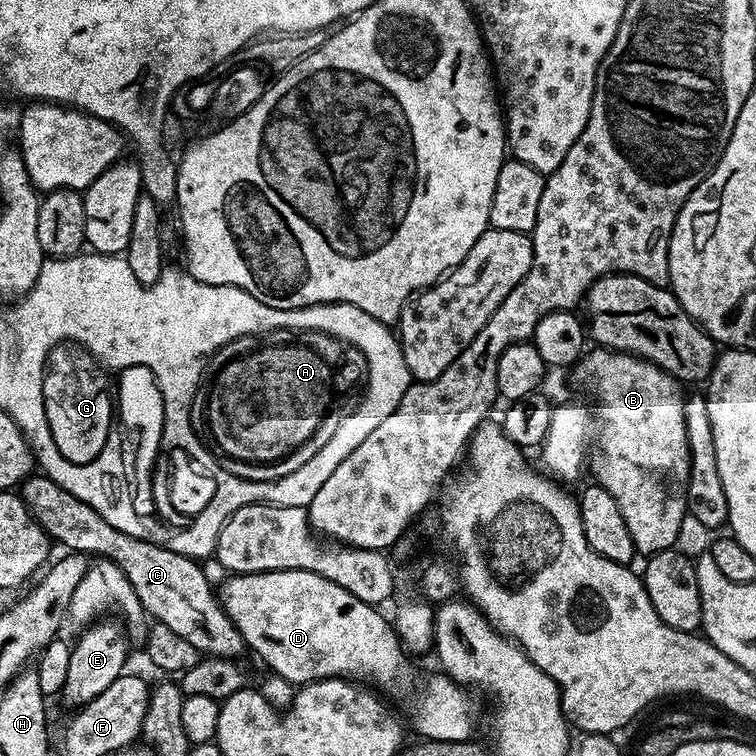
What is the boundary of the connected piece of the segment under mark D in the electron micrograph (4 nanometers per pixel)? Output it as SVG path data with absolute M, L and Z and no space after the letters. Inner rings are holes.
M306 570L245 572L229 575L227 579L218 588L220 605L242 634L245 645L260 655L269 673L286 678L297 686L312 686L318 680L347 678L367 682L384 694L404 692L411 686L409 657L396 636L393 621L388 616L384 617L377 605L362 602L362 598L354 598L350 590L342 590L338 582L330 582L330 578L322 578Z

